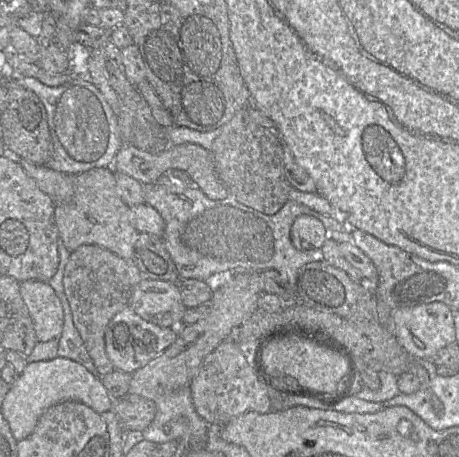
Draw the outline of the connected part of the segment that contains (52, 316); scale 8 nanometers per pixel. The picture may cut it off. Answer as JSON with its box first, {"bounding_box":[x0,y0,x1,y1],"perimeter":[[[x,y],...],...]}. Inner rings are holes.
{"bounding_box":[19,280,64,341],"perimeter":[[[27,280],[20,282],[19,290],[30,314],[37,341],[59,339],[64,314],[54,289],[47,282]]]}

